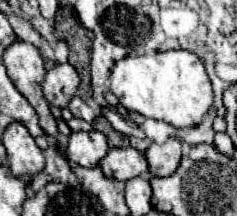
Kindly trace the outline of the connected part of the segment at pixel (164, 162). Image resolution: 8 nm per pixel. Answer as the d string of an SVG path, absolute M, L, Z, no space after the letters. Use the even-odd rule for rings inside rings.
M176 137L166 139L162 145L152 143L146 151L150 175L154 177L168 177L170 173L176 171L182 159L182 141Z

